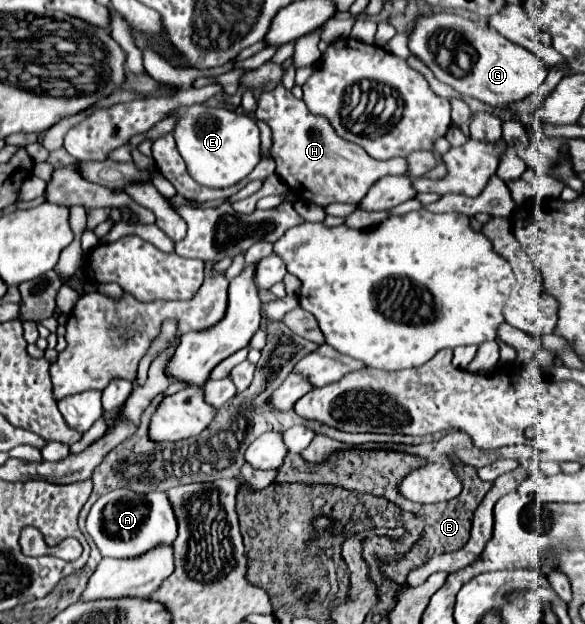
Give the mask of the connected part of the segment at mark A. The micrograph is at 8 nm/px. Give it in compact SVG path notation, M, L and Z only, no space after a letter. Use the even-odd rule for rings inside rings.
M114 489L92 505L86 519L86 529L102 557L134 559L136 555L144 555L144 551L152 551L152 547L160 547L160 543L174 543L176 517L164 493L154 491L148 495L138 495L132 489Z

